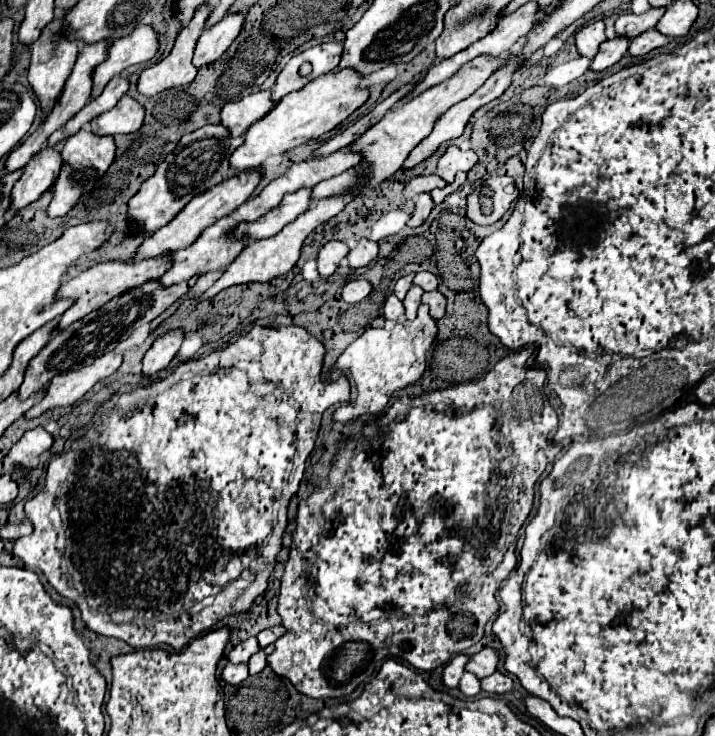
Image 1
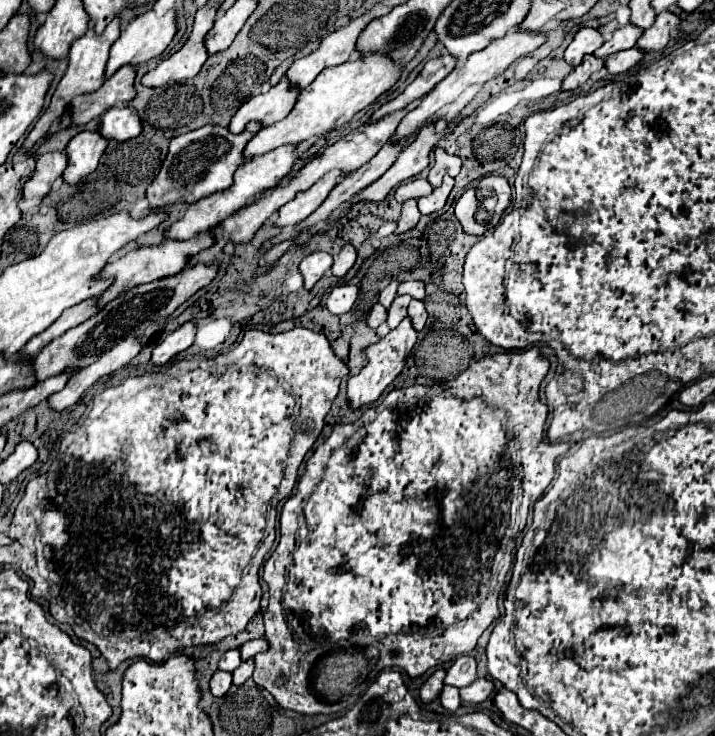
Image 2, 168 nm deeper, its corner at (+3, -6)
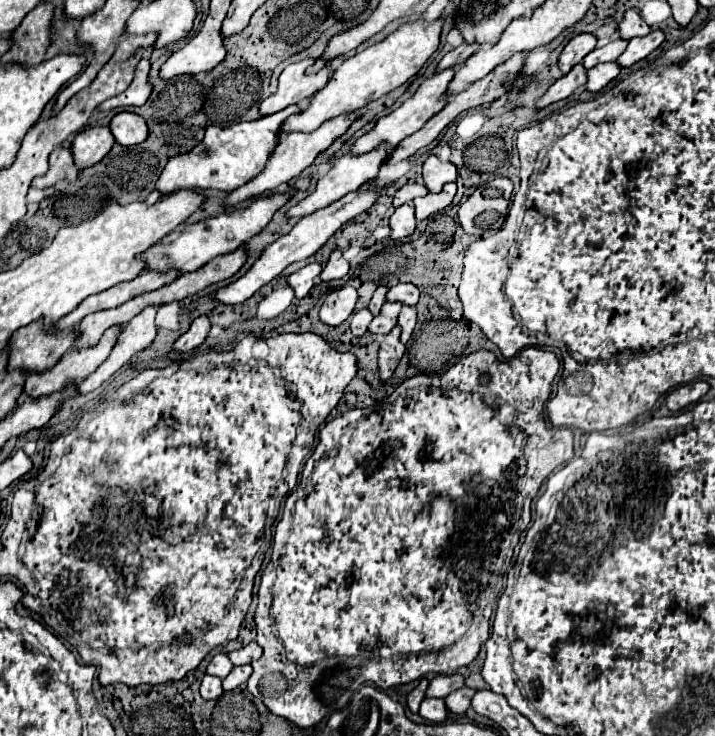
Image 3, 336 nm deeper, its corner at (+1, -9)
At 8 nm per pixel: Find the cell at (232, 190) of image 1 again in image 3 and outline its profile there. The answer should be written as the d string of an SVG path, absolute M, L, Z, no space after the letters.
M339 115L339 117L323 123L319 129L315 129L315 131L311 131L311 133L295 131L295 133L289 133L289 135L281 135L279 145L275 147L275 153L269 157L265 169L263 169L253 181L249 181L249 183L245 183L243 187L239 187L239 189L235 189L233 193L229 193L227 199L225 199L225 203L227 203L227 205L237 205L237 203L241 203L241 201L245 201L245 199L249 199L249 197L257 197L257 195L261 195L263 191L275 189L275 187L279 187L279 185L295 179L303 169L307 169L307 167L315 161L315 157L317 157L319 153L327 151L327 149L331 147L331 143L333 143L335 139L339 139L339 137L349 129L349 125L351 125L351 119L349 119L349 117L351 117L351 115Z

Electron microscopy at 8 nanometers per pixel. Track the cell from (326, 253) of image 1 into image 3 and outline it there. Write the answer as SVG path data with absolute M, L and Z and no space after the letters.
M309 263L309 265L305 265L303 269L299 269L299 271L295 271L295 273L291 273L291 275L287 277L287 283L289 283L289 287L295 291L295 297L297 297L297 299L303 299L303 297L311 291L311 287L315 285L321 269L323 269L323 267L321 267L319 263Z

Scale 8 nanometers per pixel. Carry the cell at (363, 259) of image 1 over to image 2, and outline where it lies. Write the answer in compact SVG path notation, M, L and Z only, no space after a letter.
M345 244L343 246L343 250L339 252L339 256L335 258L335 262L333 262L333 274L335 276L345 276L351 268L353 268L353 264L355 264L355 260L357 260L357 250L355 250L355 246L351 246L351 244Z

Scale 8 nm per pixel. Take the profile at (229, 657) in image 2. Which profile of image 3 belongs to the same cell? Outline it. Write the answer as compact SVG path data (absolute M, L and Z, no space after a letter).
M223 653L215 655L215 657L209 661L209 665L207 665L207 673L209 673L209 675L215 675L215 677L221 677L221 679L227 677L231 669L233 669L233 663L231 663L229 657L223 655Z

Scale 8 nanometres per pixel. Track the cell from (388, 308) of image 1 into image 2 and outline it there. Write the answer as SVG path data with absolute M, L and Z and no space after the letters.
M377 302L377 304L373 304L373 308L369 310L367 324L369 324L371 328L379 328L381 324L385 324L385 318L387 318L387 308Z

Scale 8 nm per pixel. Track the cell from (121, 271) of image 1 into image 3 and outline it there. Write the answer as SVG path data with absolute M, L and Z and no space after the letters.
M273 193L269 197L255 199L249 207L237 209L231 213L219 213L215 217L207 217L199 223L183 223L177 231L169 233L169 237L163 237L157 245L153 245L149 251L143 253L143 261L147 261L149 269L165 271L165 269L179 269L181 273L195 271L209 263L211 259L235 251L239 245L245 245L253 235L261 233L261 229L271 221L273 213L281 209L287 199L291 199L291 193Z

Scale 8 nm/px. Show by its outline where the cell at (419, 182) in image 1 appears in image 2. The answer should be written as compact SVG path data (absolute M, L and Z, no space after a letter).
M409 180L409 182L403 182L397 190L395 190L395 200L397 202L405 202L405 200L419 200L421 196L429 196L433 192L433 186L427 182L427 180Z

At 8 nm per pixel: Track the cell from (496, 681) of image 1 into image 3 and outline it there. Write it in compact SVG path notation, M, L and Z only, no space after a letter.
M457 689L453 691L451 695L445 697L445 705L447 705L447 711L451 713L465 713L471 705L471 695L475 691L469 691L469 689Z

